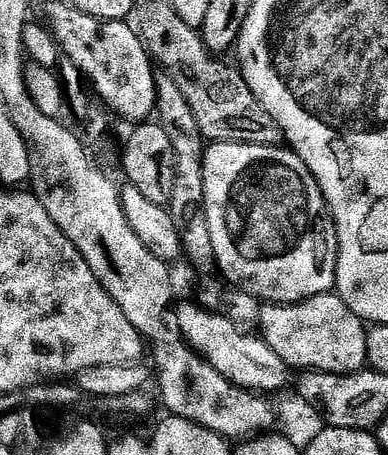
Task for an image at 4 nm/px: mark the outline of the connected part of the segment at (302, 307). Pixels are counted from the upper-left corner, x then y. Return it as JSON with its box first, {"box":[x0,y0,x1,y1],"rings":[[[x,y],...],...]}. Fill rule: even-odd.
{"box":[258,293,368,374],"rings":[[[315,293],[289,303],[267,303],[258,317],[261,337],[287,367],[350,374],[365,367],[368,356],[367,329],[337,293]]]}

